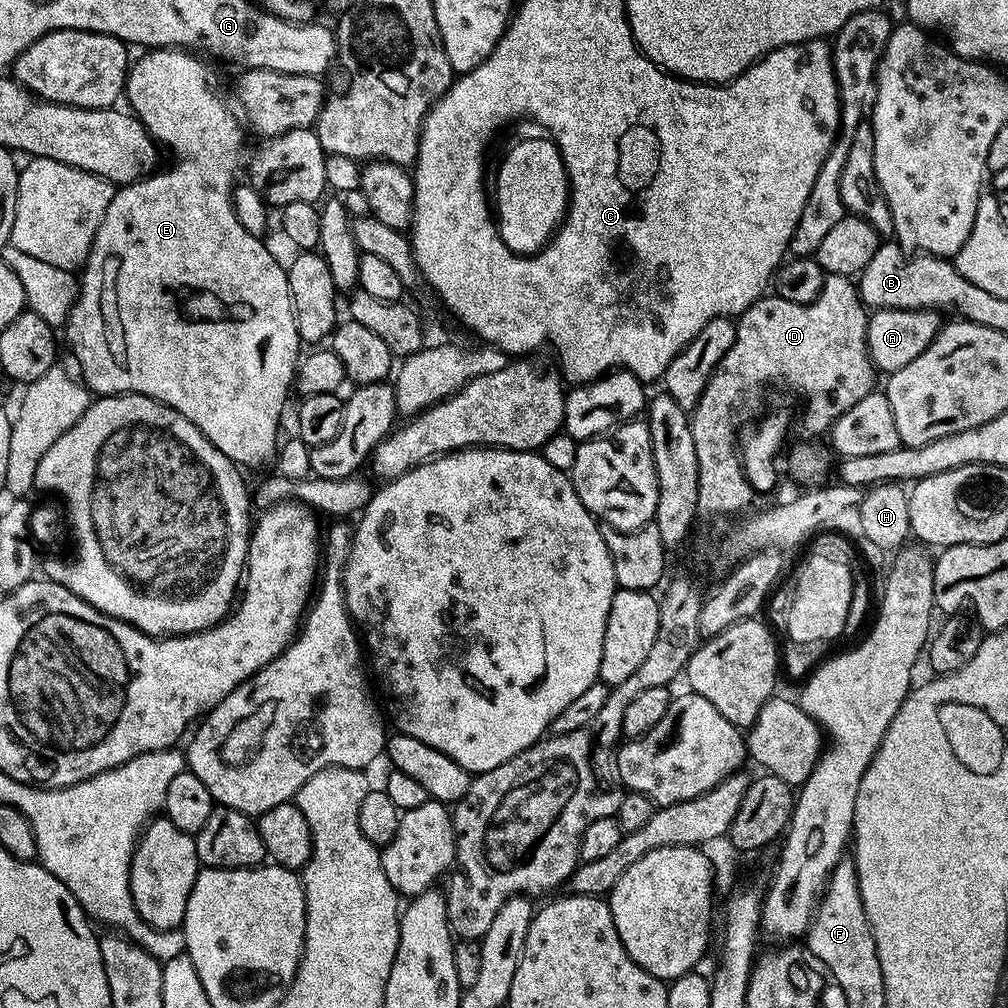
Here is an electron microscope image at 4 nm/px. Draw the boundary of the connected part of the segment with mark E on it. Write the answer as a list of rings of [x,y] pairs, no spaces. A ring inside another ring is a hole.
[[[158,48],[155,50],[148,50],[143,53],[144,57],[140,61],[133,63],[128,70],[128,79],[126,81],[126,101],[128,100],[127,107],[136,115],[142,122],[142,126],[146,126],[146,130],[151,134],[153,140],[156,141],[157,145],[163,146],[164,144],[168,148],[173,148],[176,151],[176,165],[173,166],[169,172],[163,172],[163,170],[157,170],[152,173],[151,176],[145,176],[143,180],[135,180],[133,184],[126,184],[115,189],[113,194],[113,200],[106,208],[105,216],[101,220],[101,224],[97,228],[97,233],[94,234],[93,244],[89,250],[88,258],[82,265],[82,273],[79,277],[79,296],[76,299],[76,303],[72,309],[69,310],[68,321],[66,323],[66,331],[68,330],[68,344],[72,347],[72,352],[76,355],[76,360],[80,363],[79,375],[82,377],[83,383],[87,385],[93,393],[99,394],[100,396],[115,396],[117,394],[135,394],[139,397],[149,396],[155,400],[161,400],[166,406],[170,406],[174,410],[178,410],[178,414],[182,414],[190,422],[194,422],[194,426],[198,426],[198,430],[202,430],[202,434],[206,434],[206,438],[210,438],[210,442],[214,442],[214,446],[218,446],[218,450],[222,450],[222,454],[226,454],[226,458],[230,458],[237,464],[237,466],[243,466],[245,469],[256,468],[259,464],[264,464],[273,459],[278,451],[278,439],[276,435],[280,432],[280,415],[284,412],[284,403],[288,400],[288,388],[293,387],[294,377],[296,374],[296,365],[301,359],[302,341],[298,330],[296,329],[296,315],[292,309],[292,295],[290,294],[290,286],[288,285],[288,274],[285,265],[279,264],[278,261],[272,257],[272,252],[263,243],[265,242],[261,237],[250,234],[250,230],[246,230],[246,226],[242,226],[242,222],[238,222],[238,214],[236,213],[236,207],[232,204],[232,195],[234,193],[234,185],[237,183],[236,171],[241,168],[246,160],[246,152],[244,156],[244,132],[246,133],[245,125],[242,123],[241,117],[234,111],[233,105],[223,100],[218,93],[215,92],[212,87],[216,84],[216,76],[208,69],[209,61],[201,58],[199,55],[193,54],[188,50],[181,50],[178,48]]]

